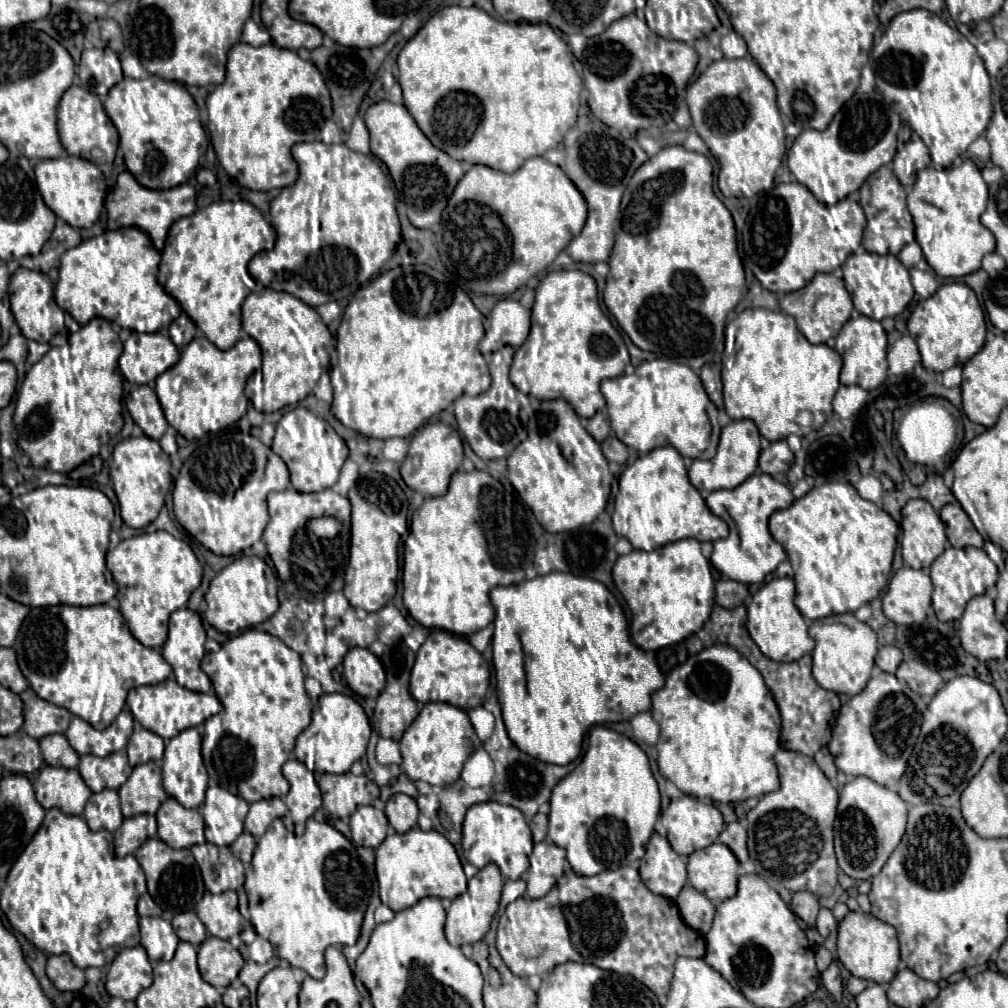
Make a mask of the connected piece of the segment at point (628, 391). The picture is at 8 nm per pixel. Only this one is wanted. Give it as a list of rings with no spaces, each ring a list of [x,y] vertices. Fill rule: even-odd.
[[[665,357],[643,361],[631,375],[619,375],[615,379],[601,381],[601,393],[607,399],[611,429],[627,447],[637,451],[651,451],[655,447],[671,445],[683,457],[695,459],[699,453],[699,459],[714,457],[721,428],[712,430],[705,409],[710,400],[699,375],[691,367]]]

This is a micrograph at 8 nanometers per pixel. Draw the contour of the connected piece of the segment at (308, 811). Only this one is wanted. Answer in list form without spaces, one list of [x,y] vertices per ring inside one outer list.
[[[289,759],[283,765],[283,775],[291,785],[283,801],[293,817],[295,835],[301,835],[305,831],[305,821],[322,805],[321,791],[314,773],[297,759]]]

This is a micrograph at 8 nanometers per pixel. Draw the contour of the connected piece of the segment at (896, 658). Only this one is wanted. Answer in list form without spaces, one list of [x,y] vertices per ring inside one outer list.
[[[895,645],[879,647],[877,657],[875,657],[875,665],[877,665],[881,671],[887,671],[887,673],[895,673],[901,661],[903,661],[903,653],[901,653]]]

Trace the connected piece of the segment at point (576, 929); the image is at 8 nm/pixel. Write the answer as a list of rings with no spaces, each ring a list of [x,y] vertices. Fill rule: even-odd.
[[[623,867],[591,877],[563,877],[541,899],[519,897],[509,903],[497,925],[497,951],[513,975],[519,977],[541,975],[567,961],[591,963],[607,971],[633,975],[663,1001],[671,985],[675,959],[681,955],[703,957],[705,939],[683,923],[675,901],[651,893],[637,869]]]

